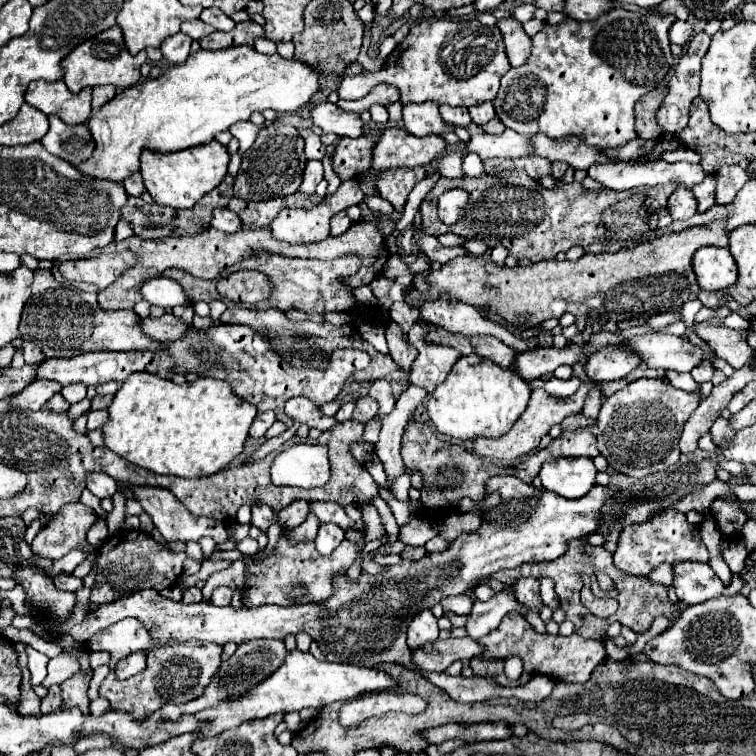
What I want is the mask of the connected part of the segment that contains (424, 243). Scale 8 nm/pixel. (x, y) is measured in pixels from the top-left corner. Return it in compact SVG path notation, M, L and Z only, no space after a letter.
M420 230L416 232L414 236L414 242L420 246L420 250L430 258L430 262L438 262L438 264L448 264L450 260L454 260L456 256L466 256L466 248L462 246L454 246L454 248L444 248L436 236L428 236L428 234L422 234Z

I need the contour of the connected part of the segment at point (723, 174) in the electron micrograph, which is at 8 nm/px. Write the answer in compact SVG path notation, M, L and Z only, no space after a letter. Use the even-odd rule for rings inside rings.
M724 166L716 172L716 180L718 180L716 202L728 204L738 194L738 190L744 186L744 182L750 180L750 176L740 166Z

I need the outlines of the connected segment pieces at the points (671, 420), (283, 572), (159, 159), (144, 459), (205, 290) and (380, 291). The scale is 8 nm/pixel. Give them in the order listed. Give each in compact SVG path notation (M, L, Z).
M640 378L636 382L630 382L626 388L612 394L610 398L606 398L602 408L600 408L598 422L596 422L596 428L594 428L600 454L608 460L608 466L612 470L616 470L620 474L626 474L630 478L644 478L644 476L650 476L654 472L666 470L668 466L676 464L676 460L680 458L678 440L680 440L680 434L682 434L684 422L696 410L698 402L702 402L700 392L682 392L682 390L672 388L664 380Z
M282 534L272 552L264 556L262 562L254 558L244 558L246 564L246 584L240 590L242 606L290 606L290 604L308 604L308 602L322 602L332 594L332 574L346 572L352 560L356 558L358 546L350 540L340 542L340 546L330 556L320 556L314 542L298 542L288 544L288 538Z
M218 140L168 154L154 154L150 150L144 150L144 154L140 154L140 174L144 178L146 192L152 196L154 202L172 208L192 208L208 190L216 188L226 176L228 160L230 154L226 146L222 146Z
M130 374L122 388L114 394L108 408L108 420L102 424L104 446L128 462L146 468L154 474L172 474L180 478L200 478L212 476L230 466L230 462L240 456L244 440L248 438L248 428L256 416L256 406L236 398L228 382L216 378L198 378L190 384L174 384L152 374Z
M178 268L164 270L164 276L176 280L178 284L182 284L184 292L188 292L190 302L198 302L198 300L210 302L210 300L216 298L216 284L214 284L214 280L194 278L192 274L186 274L184 270L178 270Z
M376 276L368 286L370 286L370 290L374 292L374 296L386 296L392 284L394 284L394 280L388 280L388 278L384 278L384 276Z

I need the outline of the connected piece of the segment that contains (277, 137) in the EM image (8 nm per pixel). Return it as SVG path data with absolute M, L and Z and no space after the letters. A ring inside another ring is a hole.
M276 124L270 128L260 130L256 142L244 152L240 172L234 180L234 196L242 200L268 200L270 198L284 198L294 194L300 188L302 174L304 174L306 158L304 158L304 140L300 138L298 130L290 124Z

